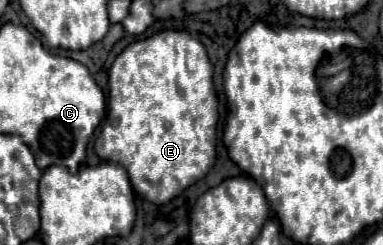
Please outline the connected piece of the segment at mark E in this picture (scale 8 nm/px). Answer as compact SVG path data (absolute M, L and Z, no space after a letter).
M163 30L129 44L109 70L109 112L101 128L95 152L101 160L127 170L133 190L153 204L165 204L187 186L205 178L215 164L217 96L213 90L213 64L199 40L183 30Z

